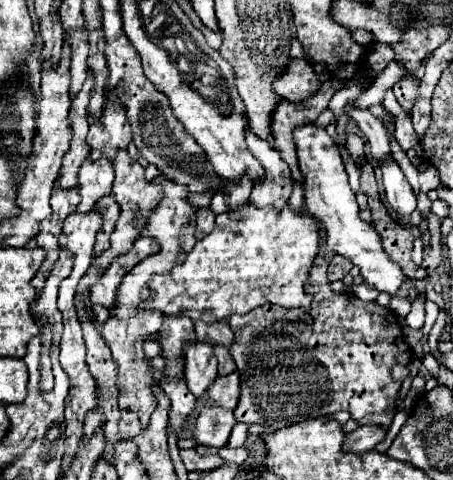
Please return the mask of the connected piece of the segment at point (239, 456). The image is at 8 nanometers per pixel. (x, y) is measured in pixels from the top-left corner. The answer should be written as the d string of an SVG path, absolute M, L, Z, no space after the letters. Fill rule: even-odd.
M221 448L219 450L219 456L225 460L225 462L237 462L237 464L243 464L249 456L249 450L247 448Z

